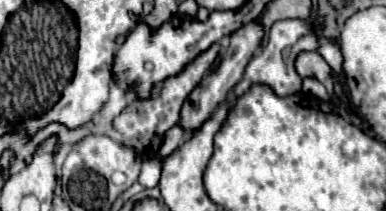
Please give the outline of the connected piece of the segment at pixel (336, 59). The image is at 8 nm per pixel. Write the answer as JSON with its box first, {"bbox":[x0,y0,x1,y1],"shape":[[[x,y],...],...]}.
{"bbox":[318,38,342,72],"shape":[[[326,38],[320,42],[320,48],[318,48],[318,52],[330,62],[330,66],[336,70],[336,72],[340,72],[340,64],[342,64],[342,58],[340,58],[340,52],[338,52],[338,46],[334,46],[332,42],[328,42]]]}

